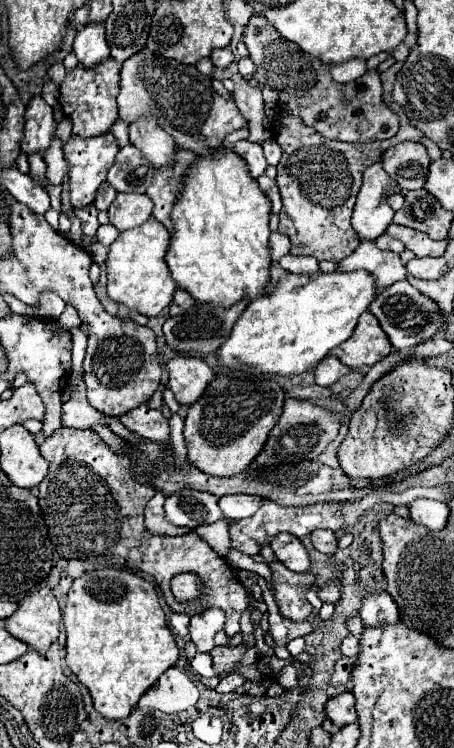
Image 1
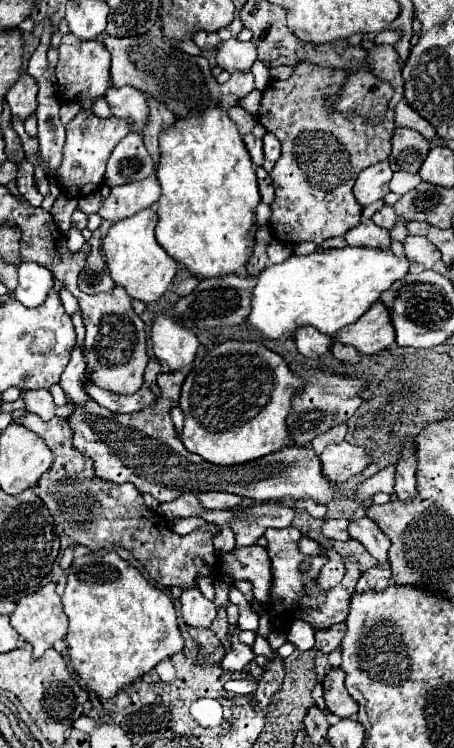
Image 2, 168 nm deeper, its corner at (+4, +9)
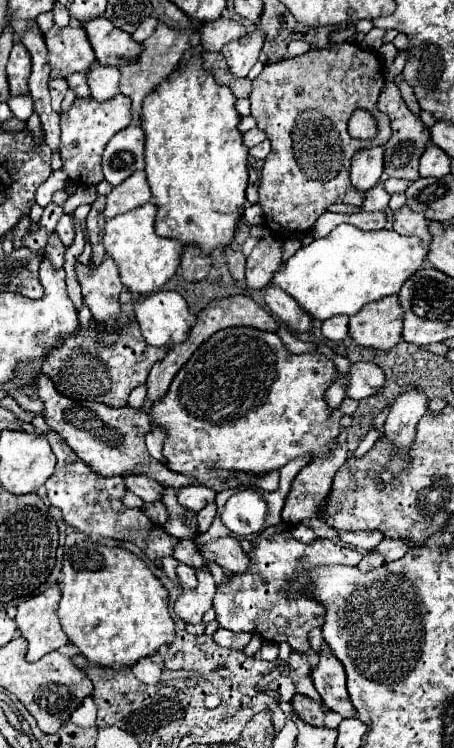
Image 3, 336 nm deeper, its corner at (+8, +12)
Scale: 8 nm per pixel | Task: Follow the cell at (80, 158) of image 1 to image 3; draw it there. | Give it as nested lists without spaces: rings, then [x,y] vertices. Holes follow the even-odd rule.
[[[124,94],[114,96],[108,102],[98,102],[94,98],[76,98],[72,108],[68,112],[60,114],[60,126],[62,126],[62,144],[60,144],[60,156],[64,160],[64,168],[68,172],[68,178],[76,184],[100,184],[104,180],[104,174],[100,170],[100,160],[106,144],[114,134],[118,134],[124,126],[132,122],[130,112],[130,100]]]

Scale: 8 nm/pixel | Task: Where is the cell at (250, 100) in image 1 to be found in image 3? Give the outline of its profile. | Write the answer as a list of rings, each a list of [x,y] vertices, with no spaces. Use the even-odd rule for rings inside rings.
[[[218,18],[212,22],[204,22],[198,32],[200,32],[200,44],[204,52],[220,52],[228,40],[242,36],[246,28],[244,24],[234,22],[230,18]]]

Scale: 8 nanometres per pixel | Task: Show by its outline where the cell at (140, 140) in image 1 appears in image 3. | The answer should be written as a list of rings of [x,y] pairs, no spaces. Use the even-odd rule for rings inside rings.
[[[94,62],[90,66],[90,70],[86,72],[86,80],[92,92],[92,98],[96,98],[98,102],[110,100],[112,96],[116,96],[118,90],[118,80],[120,80],[120,72],[116,66],[104,66]]]

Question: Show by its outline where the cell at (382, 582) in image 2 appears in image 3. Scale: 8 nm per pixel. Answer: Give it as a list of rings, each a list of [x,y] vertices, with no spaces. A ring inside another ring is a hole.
[[[368,552],[362,562],[358,564],[360,570],[372,570],[372,568],[378,568],[380,564],[384,564],[384,556],[380,552]]]

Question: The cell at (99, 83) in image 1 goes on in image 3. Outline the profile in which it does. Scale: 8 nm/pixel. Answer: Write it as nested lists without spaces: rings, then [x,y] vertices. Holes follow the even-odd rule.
[[[52,26],[44,34],[48,46],[50,78],[66,78],[72,72],[86,72],[96,60],[82,26]]]

